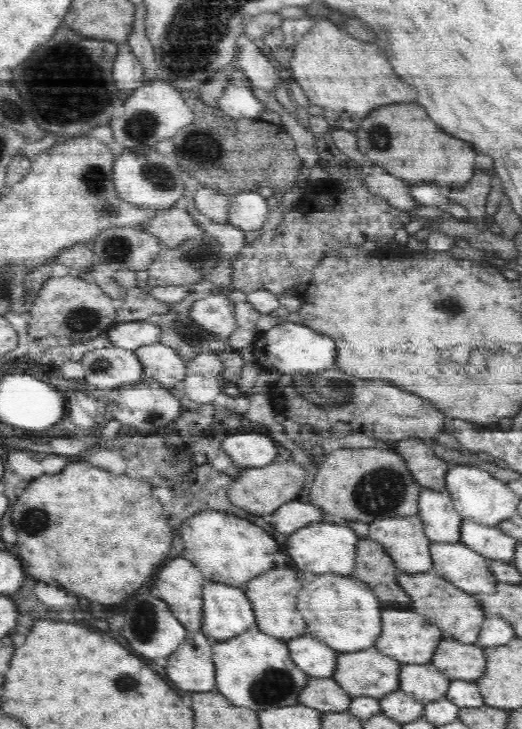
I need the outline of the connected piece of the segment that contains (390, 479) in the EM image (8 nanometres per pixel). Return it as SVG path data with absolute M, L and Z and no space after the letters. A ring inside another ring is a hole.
M341 448L324 456L324 462L318 466L318 472L312 480L308 500L314 506L320 506L326 513L336 514L348 520L360 520L370 525L382 518L394 518L416 515L419 511L418 497L423 488L414 481L406 460L394 450L381 448Z

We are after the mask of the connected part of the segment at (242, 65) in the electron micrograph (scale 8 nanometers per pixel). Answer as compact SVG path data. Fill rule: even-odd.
M244 33L239 36L235 45L239 52L235 58L235 65L250 79L252 86L273 93L276 86L283 81L276 68L254 44L254 40L250 40Z

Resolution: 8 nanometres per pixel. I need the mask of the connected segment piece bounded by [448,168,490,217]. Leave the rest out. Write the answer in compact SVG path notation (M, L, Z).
M474 170L474 178L466 186L452 188L449 199L452 204L460 204L469 212L469 217L482 216L486 212L486 196L490 192L490 176L482 170Z

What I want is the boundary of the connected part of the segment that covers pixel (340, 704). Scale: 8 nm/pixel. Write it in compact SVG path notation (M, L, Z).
M309 677L310 682L300 693L300 704L314 706L314 709L322 712L342 712L350 706L350 694L342 690L332 677Z

